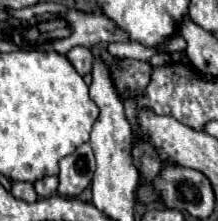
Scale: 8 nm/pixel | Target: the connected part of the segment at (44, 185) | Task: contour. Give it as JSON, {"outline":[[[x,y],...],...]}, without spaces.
{"outline":[[[45,177],[45,179],[39,179],[33,183],[35,191],[39,197],[51,197],[57,193],[57,177]]]}

